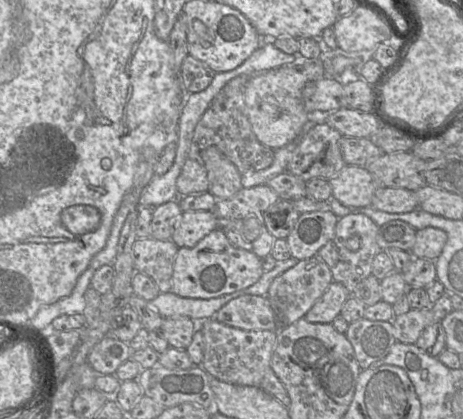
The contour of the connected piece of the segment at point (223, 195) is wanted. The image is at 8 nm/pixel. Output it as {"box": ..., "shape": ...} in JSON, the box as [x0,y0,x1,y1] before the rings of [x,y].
{"box":[201,147,242,199],"shape":[[[216,147],[201,153],[208,177],[208,191],[216,199],[228,199],[242,187],[241,174],[236,166]]]}

